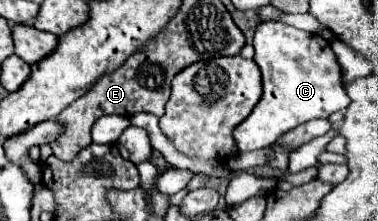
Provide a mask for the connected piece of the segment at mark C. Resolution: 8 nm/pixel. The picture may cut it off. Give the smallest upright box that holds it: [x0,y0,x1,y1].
[233,23,349,151]

